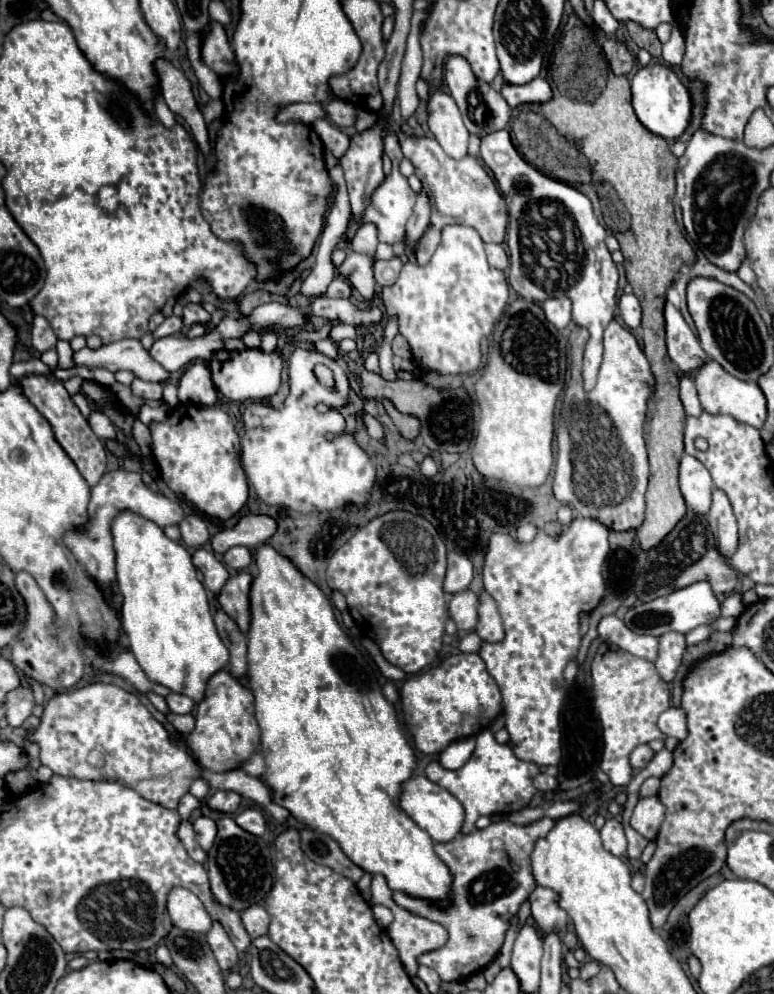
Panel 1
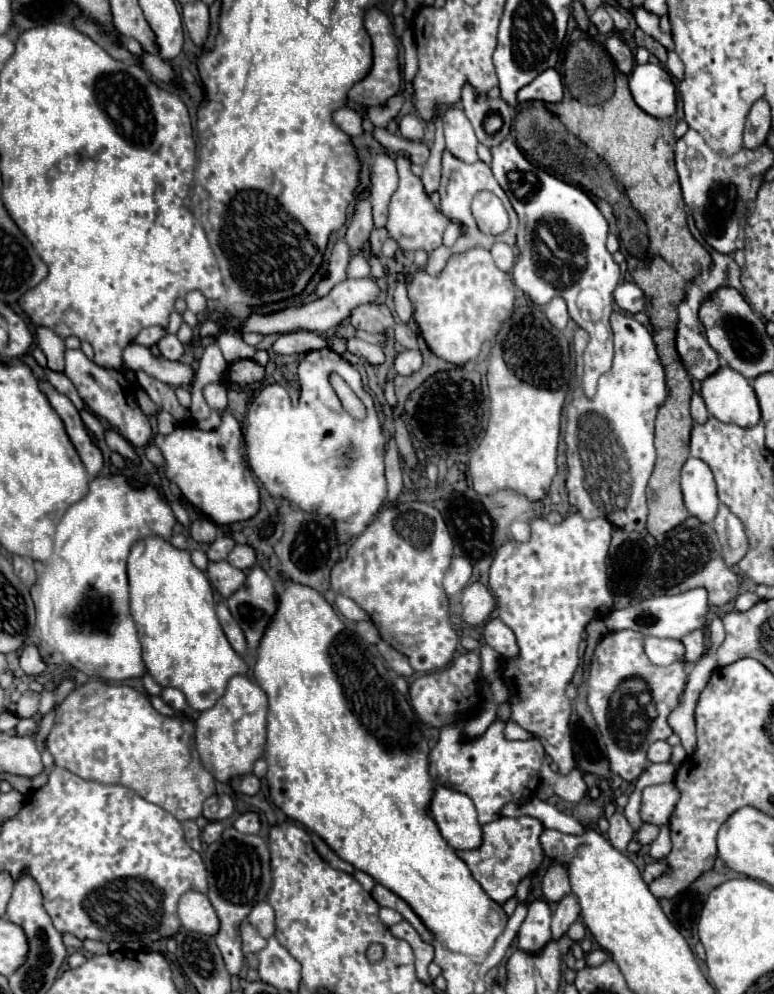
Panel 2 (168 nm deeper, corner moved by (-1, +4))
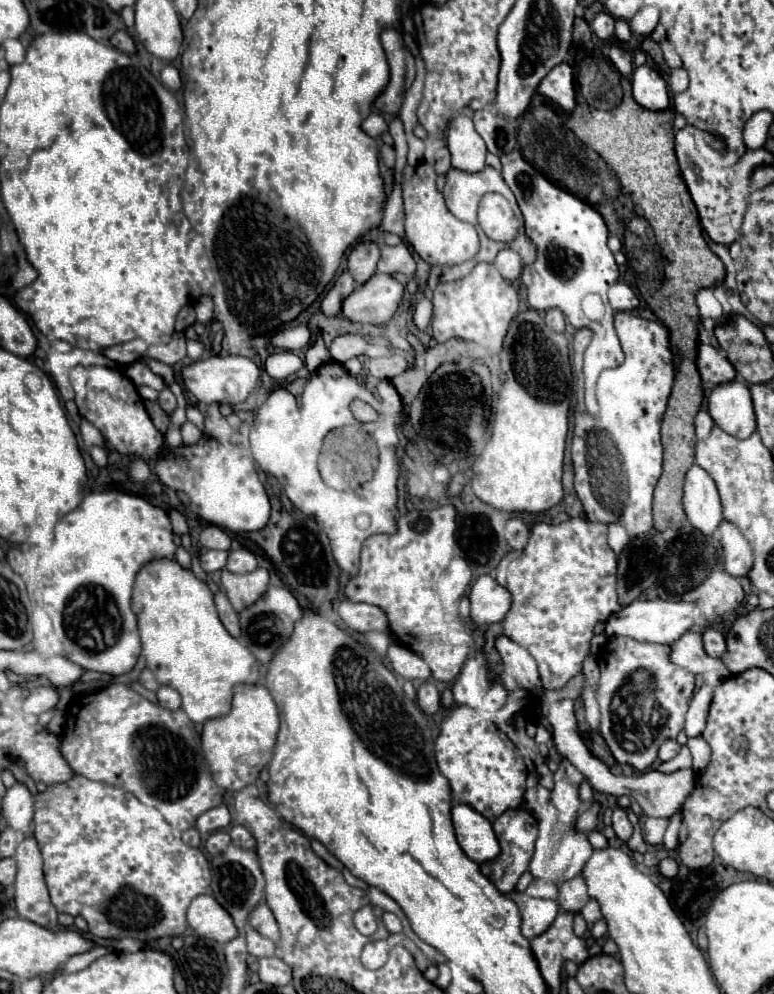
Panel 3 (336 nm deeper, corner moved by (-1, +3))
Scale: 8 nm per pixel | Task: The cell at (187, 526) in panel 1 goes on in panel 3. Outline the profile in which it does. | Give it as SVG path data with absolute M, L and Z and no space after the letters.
M209 524L203 528L201 536L199 536L199 544L203 548L215 548L215 550L229 550L231 548L231 538L227 536L227 532L223 532L221 528Z

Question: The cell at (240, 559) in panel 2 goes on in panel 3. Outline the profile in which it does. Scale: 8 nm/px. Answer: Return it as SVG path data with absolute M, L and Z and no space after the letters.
M231 550L229 552L229 562L225 566L229 572L235 574L247 574L257 568L257 558L249 550Z

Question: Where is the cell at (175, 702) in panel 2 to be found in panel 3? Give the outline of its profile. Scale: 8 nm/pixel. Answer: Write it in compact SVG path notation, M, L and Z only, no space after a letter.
M161 686L157 690L157 698L159 698L159 704L167 710L177 710L181 708L181 696L177 694L177 690L173 690L171 686Z

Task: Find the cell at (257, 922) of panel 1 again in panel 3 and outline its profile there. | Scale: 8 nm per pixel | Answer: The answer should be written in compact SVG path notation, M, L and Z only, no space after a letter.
M259 904L259 906L251 912L249 924L251 924L259 934L263 934L265 938L271 938L273 942L279 940L279 928L277 928L275 916L273 916L273 912L269 910L267 904Z

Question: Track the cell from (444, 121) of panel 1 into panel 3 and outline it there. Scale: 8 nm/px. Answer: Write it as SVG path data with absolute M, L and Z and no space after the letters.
M461 114L451 120L447 130L447 146L451 152L453 168L465 172L477 172L485 168L487 148L469 116Z

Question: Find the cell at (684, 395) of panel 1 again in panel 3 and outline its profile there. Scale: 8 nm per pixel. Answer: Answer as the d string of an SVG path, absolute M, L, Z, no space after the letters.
M699 412L697 418L695 418L695 428L697 428L697 440L701 438L707 438L711 428L713 428L713 418L707 414L707 412Z

